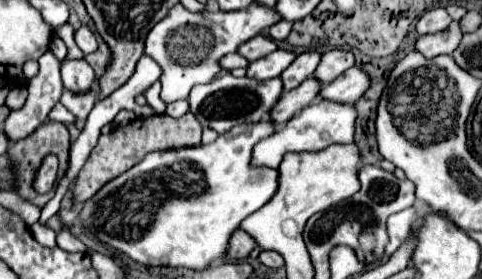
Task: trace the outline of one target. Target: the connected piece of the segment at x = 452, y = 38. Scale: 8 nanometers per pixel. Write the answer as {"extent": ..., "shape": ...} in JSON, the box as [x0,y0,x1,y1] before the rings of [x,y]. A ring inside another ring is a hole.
{"extent":[415,21,461,57],"shape":[[[453,21],[445,31],[441,33],[433,33],[433,35],[421,35],[417,39],[417,45],[415,49],[419,53],[423,53],[425,57],[437,57],[437,55],[451,55],[455,51],[455,47],[459,47],[461,43],[461,27],[459,27],[459,21]]]}

